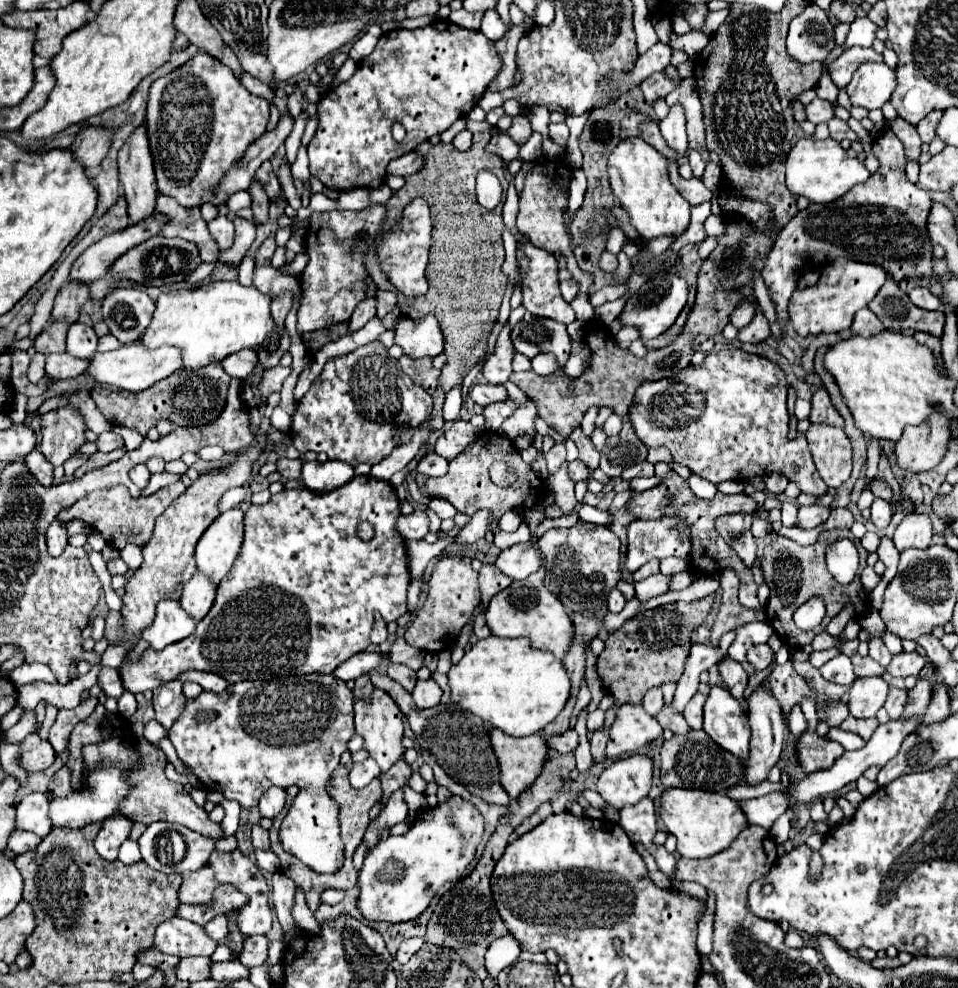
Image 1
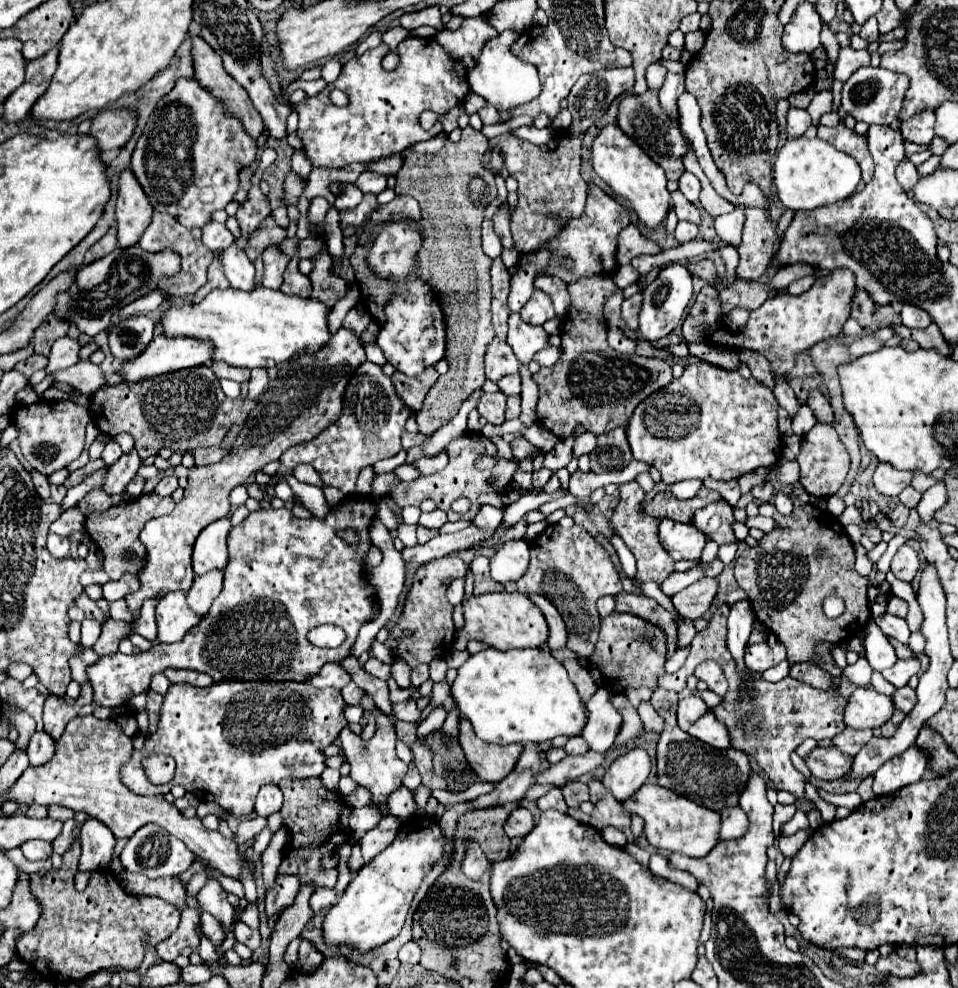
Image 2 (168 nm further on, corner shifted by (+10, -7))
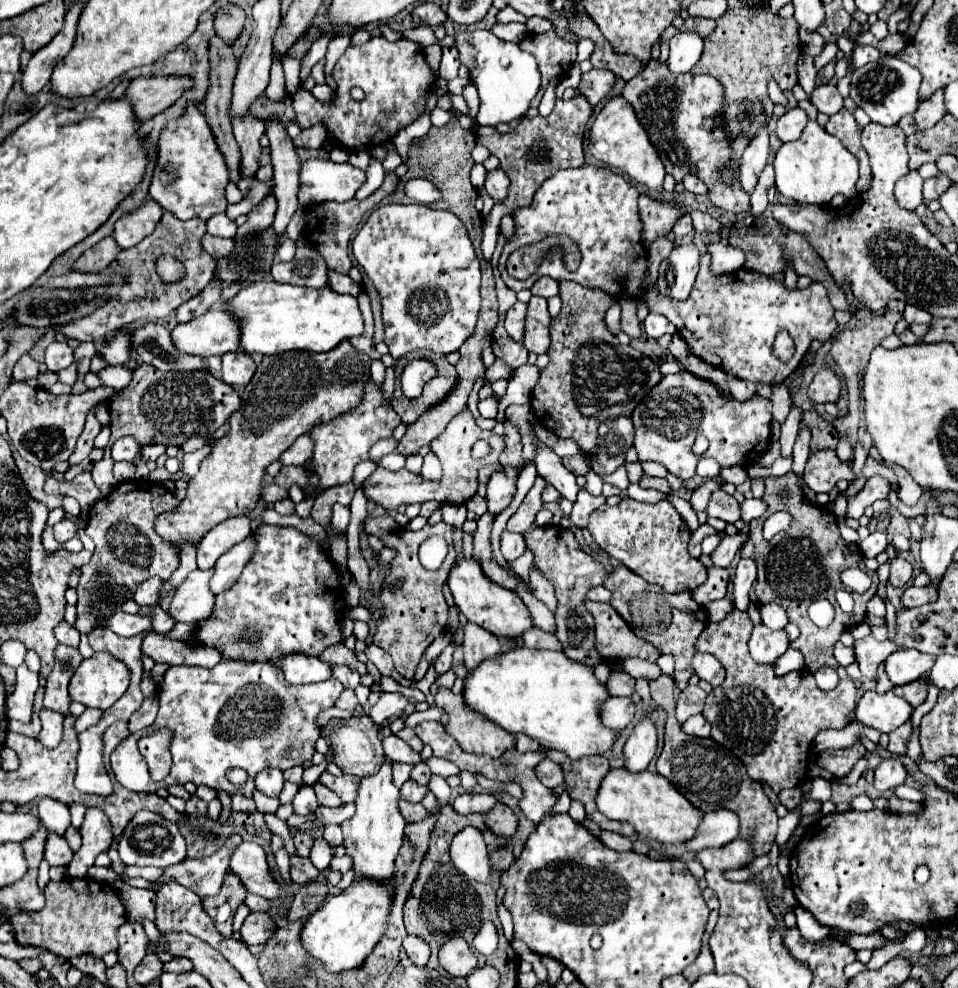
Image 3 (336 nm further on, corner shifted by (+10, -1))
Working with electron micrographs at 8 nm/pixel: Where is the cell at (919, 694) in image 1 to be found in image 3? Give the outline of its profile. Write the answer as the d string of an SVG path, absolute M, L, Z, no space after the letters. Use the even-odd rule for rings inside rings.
M913 681L913 683L907 683L907 685L895 687L893 693L895 693L897 697L903 697L903 699L915 709L915 707L919 707L919 705L925 701L925 697L927 697L927 687L925 687L923 683L919 683L919 681Z

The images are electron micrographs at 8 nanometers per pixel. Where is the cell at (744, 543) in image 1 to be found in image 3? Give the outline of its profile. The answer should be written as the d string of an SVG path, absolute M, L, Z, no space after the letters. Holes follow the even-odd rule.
M713 479L701 483L701 485L695 489L693 497L691 497L693 509L695 509L695 511L705 511L707 505L709 505L711 495L713 495L715 491L721 491L721 483L717 483L717 481L713 481Z

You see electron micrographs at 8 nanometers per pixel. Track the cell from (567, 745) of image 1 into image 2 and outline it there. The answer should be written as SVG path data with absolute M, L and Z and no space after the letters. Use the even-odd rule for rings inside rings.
M485 649L471 655L461 667L451 687L461 715L469 719L479 739L511 745L511 743L545 743L557 735L569 738L565 751L570 756L584 755L589 747L582 738L587 721L587 711L577 693L577 687L569 679L565 667L549 653L541 649L511 649L497 651Z

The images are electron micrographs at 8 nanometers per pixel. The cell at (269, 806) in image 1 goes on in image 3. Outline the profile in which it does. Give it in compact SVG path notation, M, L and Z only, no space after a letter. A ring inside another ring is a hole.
M265 769L255 779L257 791L261 791L267 797L279 797L283 783L285 783L285 779L283 779L281 771L277 771L277 769Z

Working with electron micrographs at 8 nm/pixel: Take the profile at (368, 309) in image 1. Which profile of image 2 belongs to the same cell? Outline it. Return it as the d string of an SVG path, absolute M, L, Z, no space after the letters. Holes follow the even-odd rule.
M341 327L331 337L325 349L315 355L301 355L297 361L289 363L287 367L279 367L277 373L271 375L269 387L259 395L257 405L249 411L249 417L245 419L243 429L229 455L225 455L219 463L197 469L193 467L189 471L185 497L169 515L151 519L141 531L141 541L147 547L147 565L139 573L141 589L125 597L135 617L139 617L139 609L145 599L165 595L169 591L189 589L195 577L191 567L191 553L201 529L229 515L229 493L237 485L243 485L267 463L277 461L289 447L301 441L311 441L313 437L317 437L317 433L337 421L343 409L345 385L349 383L349 377L355 373L355 369L359 369L359 365L363 365L365 361L365 349L359 343L357 335Z

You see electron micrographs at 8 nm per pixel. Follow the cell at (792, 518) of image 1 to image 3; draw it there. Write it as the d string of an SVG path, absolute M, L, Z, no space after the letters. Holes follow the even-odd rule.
M749 497L745 503L741 503L741 513L743 513L745 523L749 523L755 517L761 517L765 511L767 511L767 501L765 499Z

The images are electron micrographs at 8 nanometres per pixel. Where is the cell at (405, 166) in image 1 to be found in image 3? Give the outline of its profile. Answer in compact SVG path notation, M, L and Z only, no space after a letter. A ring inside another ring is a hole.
M309 159L301 165L299 171L299 203L303 207L311 203L323 203L323 201L349 201L349 197L355 195L355 191L365 183L365 171L349 165L349 163L333 163L331 159Z

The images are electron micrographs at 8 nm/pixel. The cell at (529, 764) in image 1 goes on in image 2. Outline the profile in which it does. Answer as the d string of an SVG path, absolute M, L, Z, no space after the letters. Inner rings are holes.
M463 717L459 719L459 743L461 743L465 759L471 765L471 769L475 771L475 775L481 781L489 781L489 783L499 783L501 779L505 779L513 771L513 767L523 751L521 743L503 747L503 745L493 745L493 743L481 741L473 733L471 723Z

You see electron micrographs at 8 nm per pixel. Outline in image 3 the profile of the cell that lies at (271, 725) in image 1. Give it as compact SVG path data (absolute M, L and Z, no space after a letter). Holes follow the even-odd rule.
M231 659L219 661L213 669L169 667L159 687L159 715L149 731L141 731L141 737L169 727L173 733L171 773L161 783L151 781L147 763L137 749L139 735L131 733L111 753L115 779L129 791L155 793L159 787L191 781L225 791L229 797L237 793L253 797L259 771L267 767L285 771L309 761L315 753L315 741L323 735L323 727L317 725L317 715L335 705L343 687L333 677L311 685L289 685L277 669L281 667L275 663L237 663ZM229 767L241 767L249 773L243 787L235 787L225 779Z

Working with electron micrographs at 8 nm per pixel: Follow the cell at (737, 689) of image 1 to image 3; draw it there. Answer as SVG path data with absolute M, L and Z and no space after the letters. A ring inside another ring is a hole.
M695 653L695 657L693 657L693 669L695 669L695 673L701 679L709 681L713 687L719 687L723 683L723 679L725 679L723 665L719 663L717 657L713 657L709 653Z

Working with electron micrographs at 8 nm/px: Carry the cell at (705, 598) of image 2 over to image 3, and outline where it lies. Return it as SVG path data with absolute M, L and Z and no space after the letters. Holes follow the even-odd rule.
M709 567L707 569L707 581L699 587L695 587L691 591L693 599L699 605L707 605L709 601L715 599L723 599L725 591L727 591L727 583L729 583L729 571L727 569L719 569L719 567Z

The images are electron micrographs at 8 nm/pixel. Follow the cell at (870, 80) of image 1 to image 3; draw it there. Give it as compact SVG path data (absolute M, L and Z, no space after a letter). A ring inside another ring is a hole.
M881 57L879 61L867 63L865 67L853 71L849 97L857 103L857 107L861 107L871 117L871 121L889 127L897 125L903 115L909 115L917 109L919 83L921 83L921 73L915 67L897 57Z

